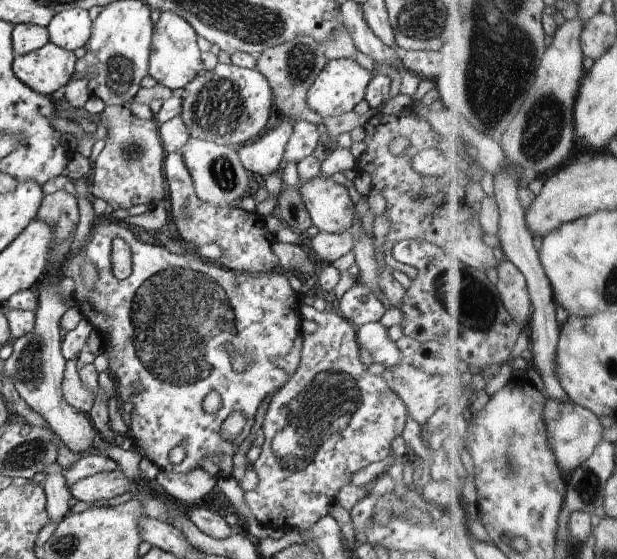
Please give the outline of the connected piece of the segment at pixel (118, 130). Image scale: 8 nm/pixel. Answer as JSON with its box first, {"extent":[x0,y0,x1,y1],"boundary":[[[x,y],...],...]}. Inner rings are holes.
{"extent":[88,103,167,211],"boundary":[[[130,103],[125,106],[108,106],[99,116],[108,129],[108,134],[106,146],[94,164],[94,176],[88,192],[95,199],[105,200],[109,210],[113,211],[130,209],[141,204],[150,207],[164,204],[167,201],[165,175],[162,174],[165,153],[154,118],[137,118],[131,112]]]}

